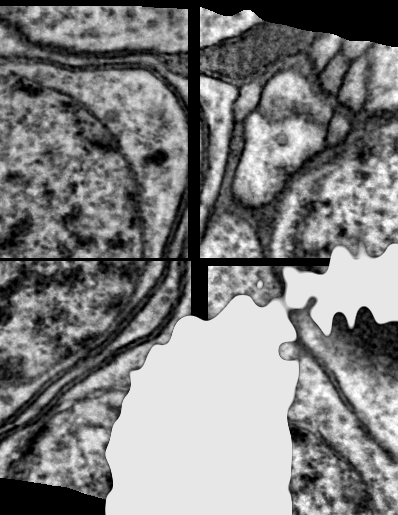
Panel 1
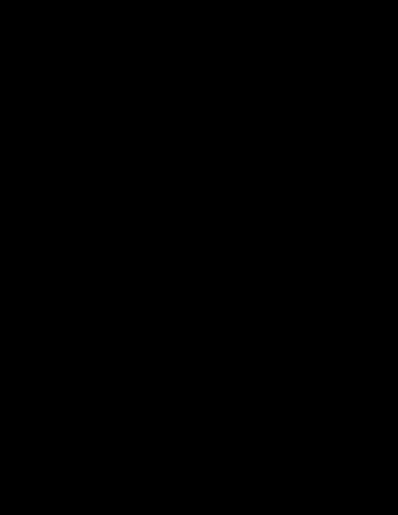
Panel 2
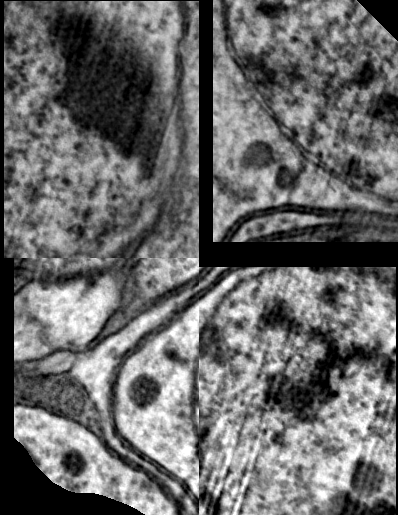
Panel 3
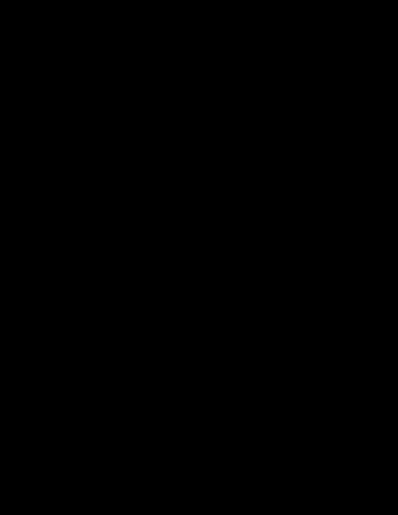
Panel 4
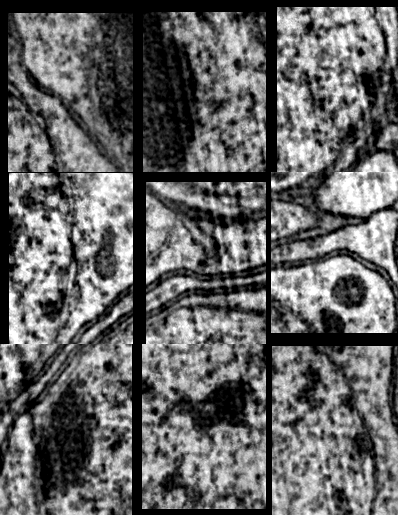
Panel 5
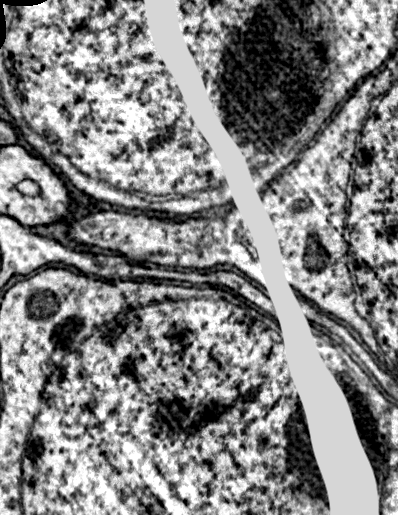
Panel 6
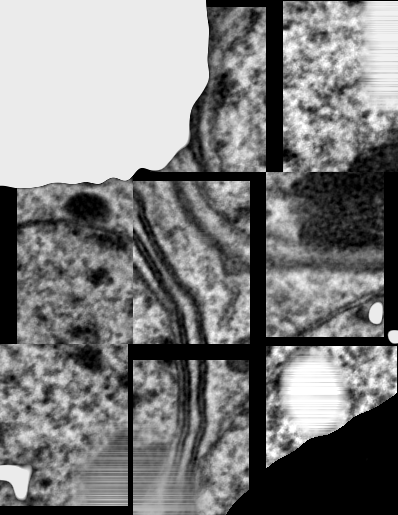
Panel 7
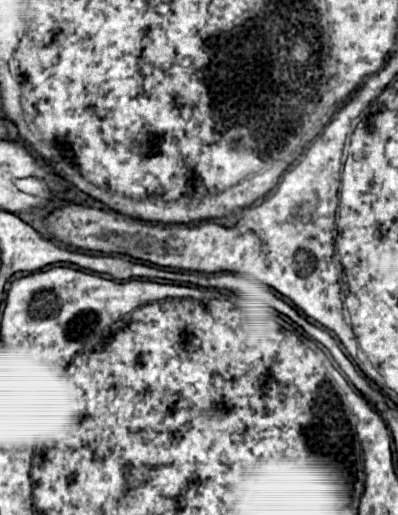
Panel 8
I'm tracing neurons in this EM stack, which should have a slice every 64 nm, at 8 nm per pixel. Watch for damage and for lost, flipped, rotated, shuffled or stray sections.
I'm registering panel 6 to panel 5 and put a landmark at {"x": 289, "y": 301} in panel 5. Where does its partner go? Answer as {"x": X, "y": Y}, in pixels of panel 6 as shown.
{"x": 106, "y": 313}

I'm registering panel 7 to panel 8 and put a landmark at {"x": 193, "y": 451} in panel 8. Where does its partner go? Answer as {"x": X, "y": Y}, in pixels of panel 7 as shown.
{"x": 37, "y": 361}

